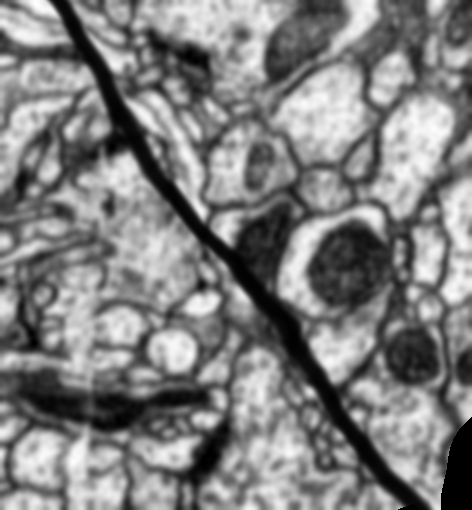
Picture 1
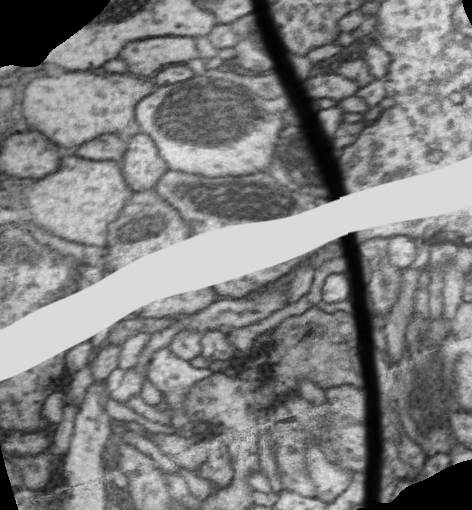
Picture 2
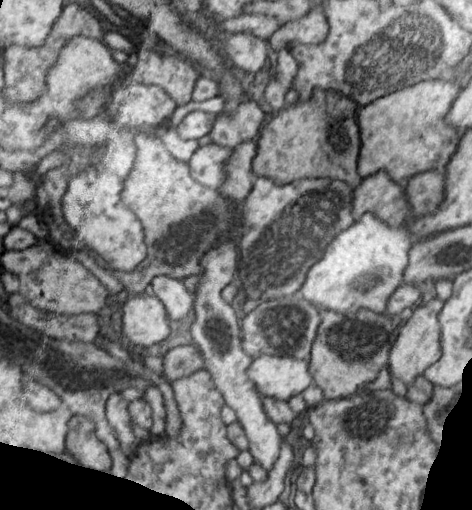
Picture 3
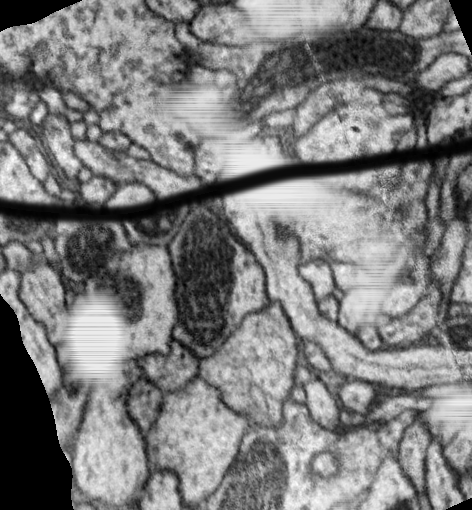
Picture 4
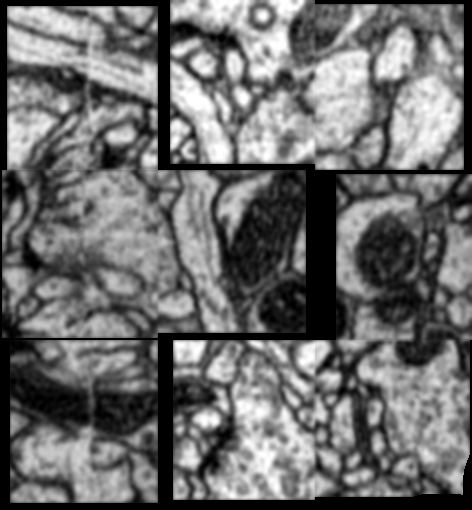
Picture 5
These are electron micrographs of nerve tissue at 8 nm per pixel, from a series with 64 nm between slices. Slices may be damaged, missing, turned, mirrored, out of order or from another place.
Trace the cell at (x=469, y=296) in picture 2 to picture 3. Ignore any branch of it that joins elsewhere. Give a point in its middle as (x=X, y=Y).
(x=82, y=441)

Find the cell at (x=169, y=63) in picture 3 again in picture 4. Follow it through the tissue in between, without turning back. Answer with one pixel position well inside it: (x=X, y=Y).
(x=402, y=331)

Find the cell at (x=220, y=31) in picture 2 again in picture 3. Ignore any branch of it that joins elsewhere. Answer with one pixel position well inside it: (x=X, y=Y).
(x=422, y=393)

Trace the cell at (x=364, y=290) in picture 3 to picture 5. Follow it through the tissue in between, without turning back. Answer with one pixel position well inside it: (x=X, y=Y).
(x=376, y=244)

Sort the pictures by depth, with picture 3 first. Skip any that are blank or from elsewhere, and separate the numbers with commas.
3, 4, 5, 1, 2

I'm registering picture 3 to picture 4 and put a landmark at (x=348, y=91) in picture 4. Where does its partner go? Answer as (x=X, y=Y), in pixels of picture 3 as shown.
(x=32, y=314)

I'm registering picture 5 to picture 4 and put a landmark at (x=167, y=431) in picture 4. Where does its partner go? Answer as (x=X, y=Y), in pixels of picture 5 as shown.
(x=367, y=109)

